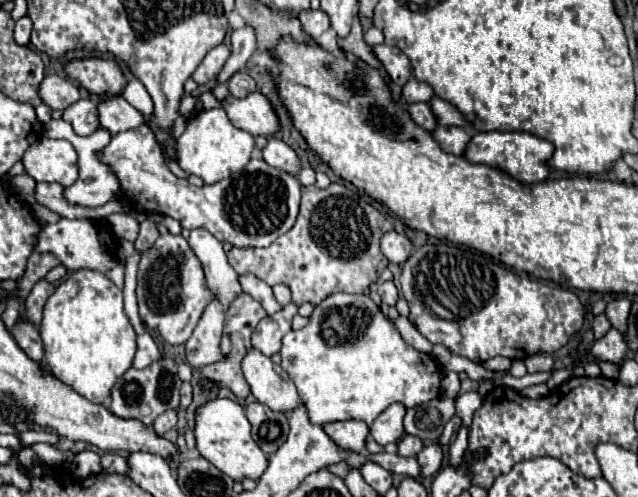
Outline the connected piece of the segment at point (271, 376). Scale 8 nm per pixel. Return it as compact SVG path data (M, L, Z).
M249 350L243 360L243 374L253 396L261 404L267 404L273 412L289 414L297 408L299 394L295 384L279 364L271 362L271 358L257 350Z

